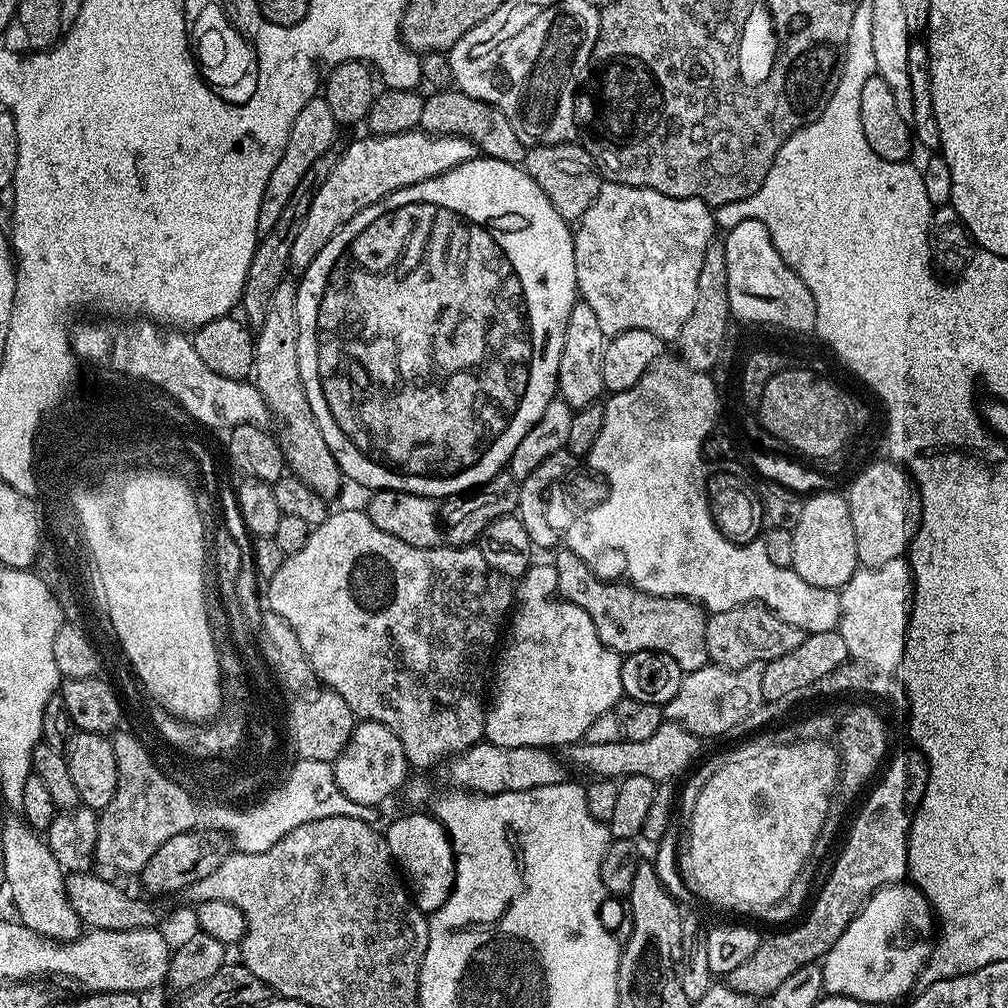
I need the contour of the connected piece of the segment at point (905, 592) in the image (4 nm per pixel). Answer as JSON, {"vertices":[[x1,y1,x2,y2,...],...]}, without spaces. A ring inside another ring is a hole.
{"vertices":[[901,558,894,562,886,562,886,566,878,566,877,568,866,568,861,567,854,575,850,578,850,582,845,584,842,591,840,592,840,627,838,629,842,642,846,642,846,650,848,651,849,657,853,661,861,664,869,664,872,668,875,668,879,672,886,672,889,674,895,673,900,666,900,660,906,654,906,637,908,635,908,614,910,611,910,605,913,603,912,587,914,585,912,581,912,571,907,559]]}

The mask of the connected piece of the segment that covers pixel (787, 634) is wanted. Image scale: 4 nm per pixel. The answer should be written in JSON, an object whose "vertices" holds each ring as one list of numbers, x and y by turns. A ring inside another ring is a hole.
{"vertices":[[740,604,708,616,706,650,709,661,719,668,739,670,748,664,764,664,774,658,782,658,782,654,790,654,794,646,802,646,805,635,801,628,786,622,764,604]]}

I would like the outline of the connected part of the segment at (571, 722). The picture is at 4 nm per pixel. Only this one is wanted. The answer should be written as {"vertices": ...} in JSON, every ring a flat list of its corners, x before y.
{"vertices":[[533,563,515,585,506,635,494,664,496,697,493,700,491,697,490,707,484,717,487,743,503,748,530,746,549,750,559,749,559,744,575,744,583,741,586,730,602,715,611,713,624,695,621,653,606,647,602,638,598,638,598,630,594,630,594,622,590,622,590,614,565,600,559,590,558,574,551,563]]}

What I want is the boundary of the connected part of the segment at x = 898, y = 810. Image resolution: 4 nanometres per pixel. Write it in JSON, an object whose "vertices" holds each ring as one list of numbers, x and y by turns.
{"vertices":[[904,750,885,767,885,774,871,792,852,829,840,857,828,872,828,881,820,888,808,917,797,928,765,935,757,948,747,953,726,975,729,988,747,992,753,998,772,995,790,974,802,970,802,966,815,964,842,938,846,926,860,913,862,906,879,888,901,883,908,874,908,831,914,820,916,806,923,801,926,782,930,775,929,761,923,751]]}

